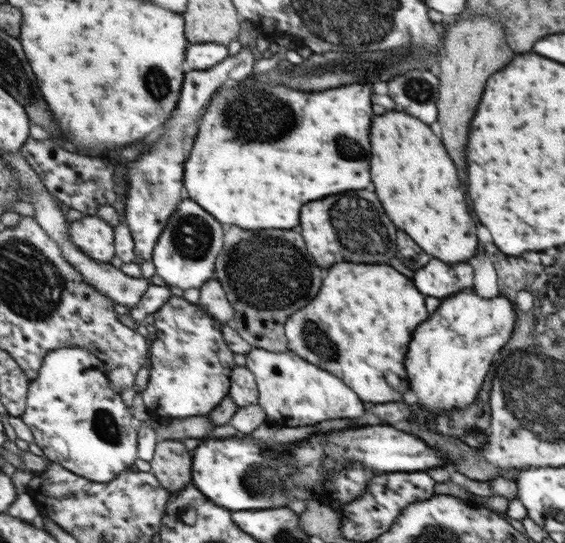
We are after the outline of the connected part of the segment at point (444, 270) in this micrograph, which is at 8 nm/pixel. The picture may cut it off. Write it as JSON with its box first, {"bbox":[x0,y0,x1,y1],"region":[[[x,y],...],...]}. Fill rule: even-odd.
{"bbox":[413,258,473,298],"region":[[[431,258],[423,268],[419,268],[413,278],[415,286],[423,290],[423,294],[433,298],[445,298],[458,293],[459,290],[468,290],[473,284],[473,270],[468,262],[459,264],[459,276],[451,274],[449,264],[443,264],[437,258]]]}

